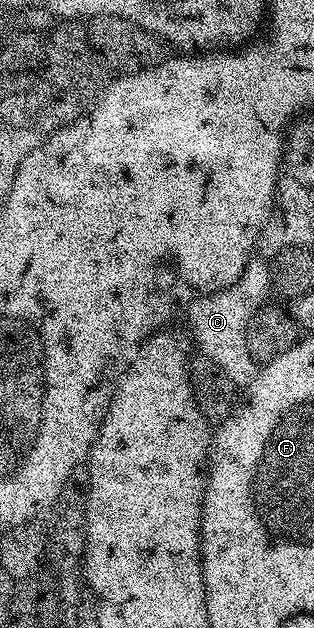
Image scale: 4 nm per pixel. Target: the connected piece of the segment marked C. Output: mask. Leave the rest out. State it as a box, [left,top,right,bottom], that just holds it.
[187,259,273,386]

